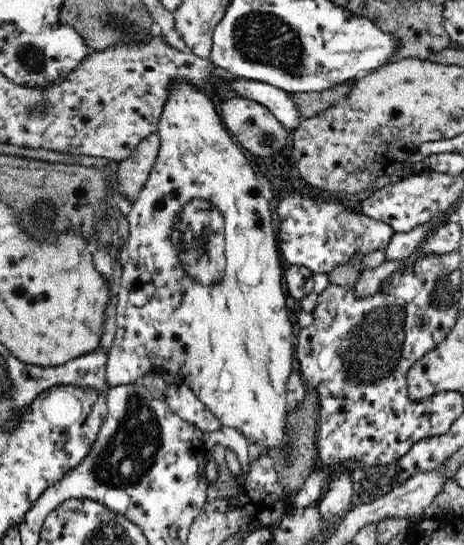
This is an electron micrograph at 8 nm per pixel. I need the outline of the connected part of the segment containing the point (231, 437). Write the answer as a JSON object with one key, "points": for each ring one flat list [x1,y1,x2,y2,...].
{"points":[[221,427,219,430,215,431,206,431,203,432,204,438,202,443,206,448,207,452,213,452,215,445,220,444,232,450,241,465,241,470,243,471,241,479,243,480,246,477,246,473,249,469,249,442,241,431,232,428,232,427]]}

